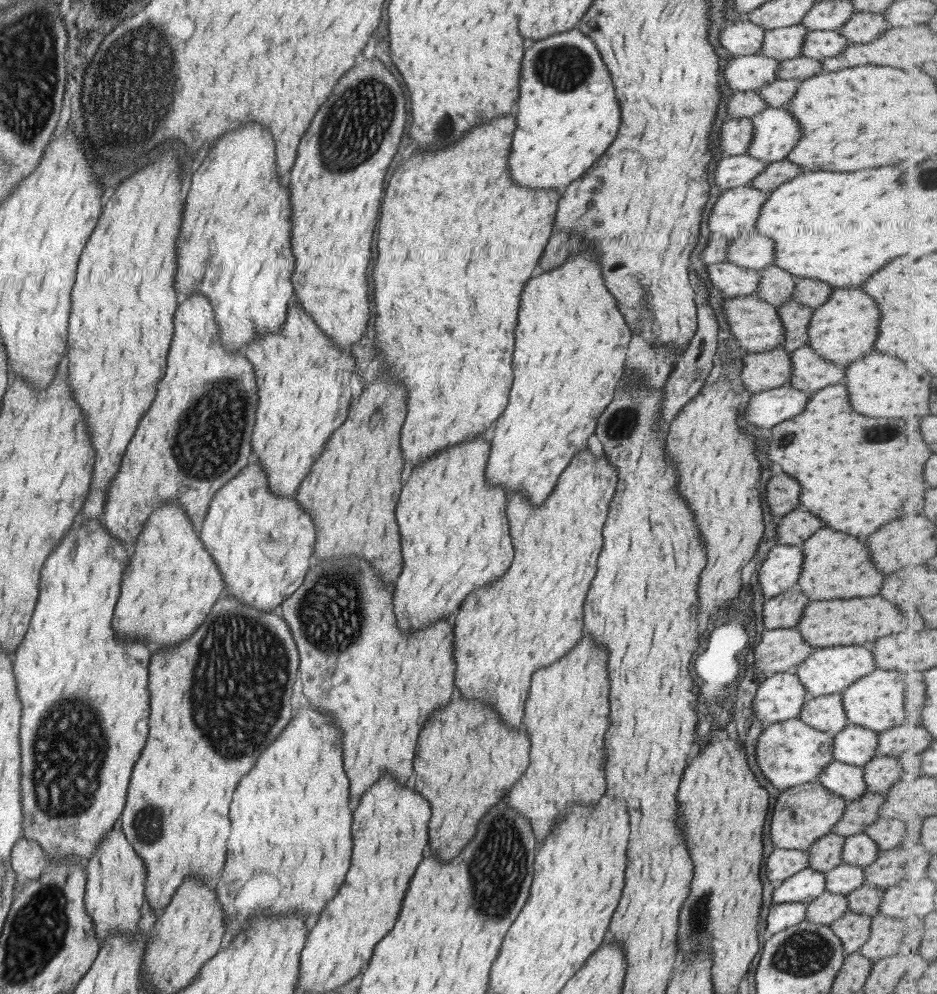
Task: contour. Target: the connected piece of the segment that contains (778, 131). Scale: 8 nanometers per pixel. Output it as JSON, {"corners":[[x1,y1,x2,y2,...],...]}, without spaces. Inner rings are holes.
{"corners":[[765,107,748,118,752,126,752,138,746,154,761,162,779,161,795,148,800,137,798,122,783,107]]}

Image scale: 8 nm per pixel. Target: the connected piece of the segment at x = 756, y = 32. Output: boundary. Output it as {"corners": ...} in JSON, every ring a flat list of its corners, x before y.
{"corners":[[738,20,726,25,716,34,717,42,729,55,742,57,757,55,763,40,764,29,748,20]]}

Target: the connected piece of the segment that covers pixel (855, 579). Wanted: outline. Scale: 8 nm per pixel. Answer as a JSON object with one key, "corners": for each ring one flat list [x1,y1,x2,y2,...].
{"corners":[[819,528,813,536,802,542,800,551,803,560,796,588,799,588,808,600,873,596,883,584,883,574,875,570,875,566,871,566,867,558,867,548,847,534,839,534,829,528]]}

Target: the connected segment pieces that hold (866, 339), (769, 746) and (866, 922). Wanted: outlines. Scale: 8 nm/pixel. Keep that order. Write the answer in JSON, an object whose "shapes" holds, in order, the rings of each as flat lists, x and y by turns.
{"shapes":[[[857,288,832,289,828,299,811,311,807,327,806,346,813,349,823,361,846,367,859,356,865,356,875,342,879,312,875,302]],[[798,717,783,722,768,723,757,737,755,762,771,786,783,789,814,781,822,768,832,760,833,734,815,730]],[[845,912,828,927,841,941,844,955,857,952,870,934,870,917,859,913]]]}

